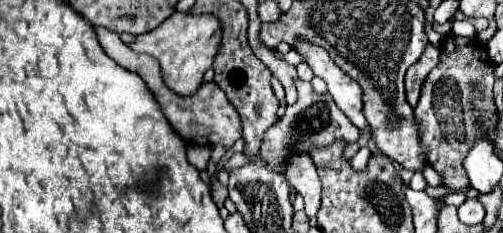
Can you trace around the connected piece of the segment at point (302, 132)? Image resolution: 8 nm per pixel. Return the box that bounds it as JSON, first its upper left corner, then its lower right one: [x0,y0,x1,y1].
[260,81,358,173]

